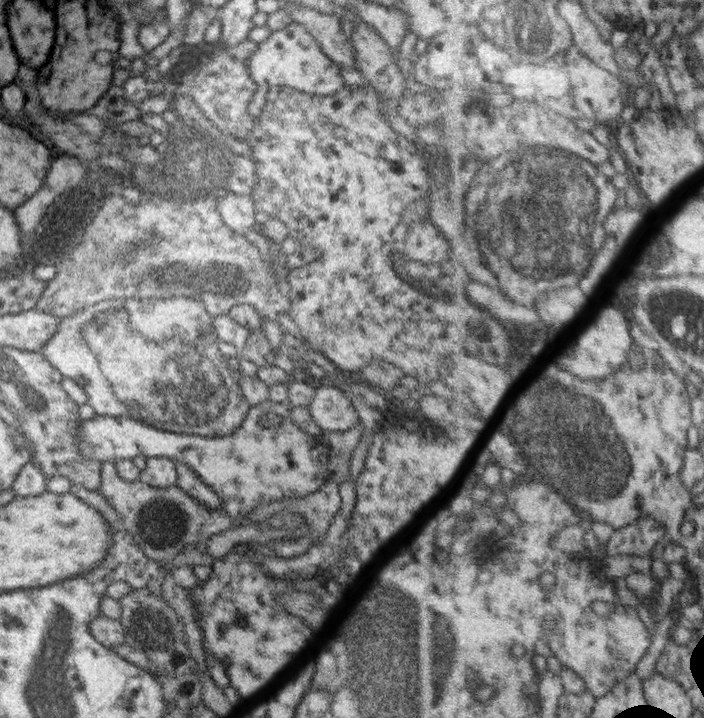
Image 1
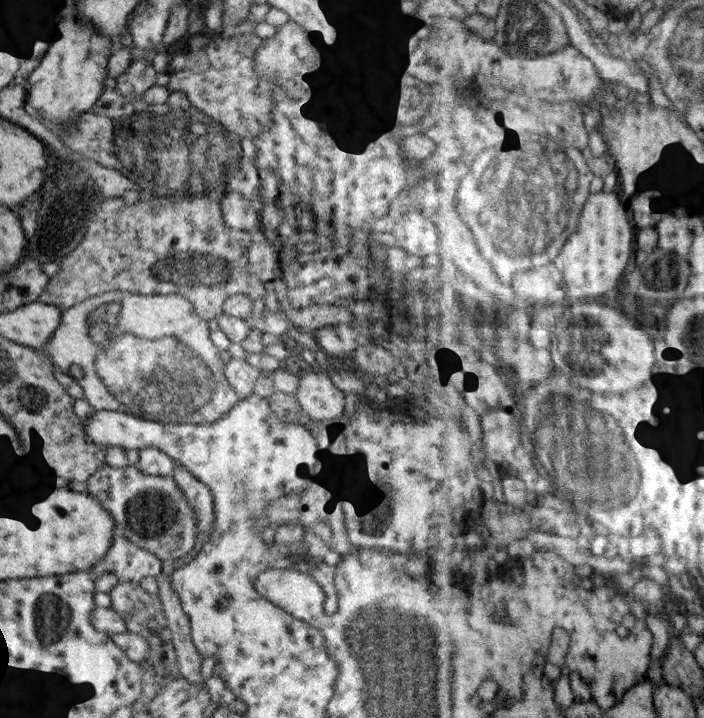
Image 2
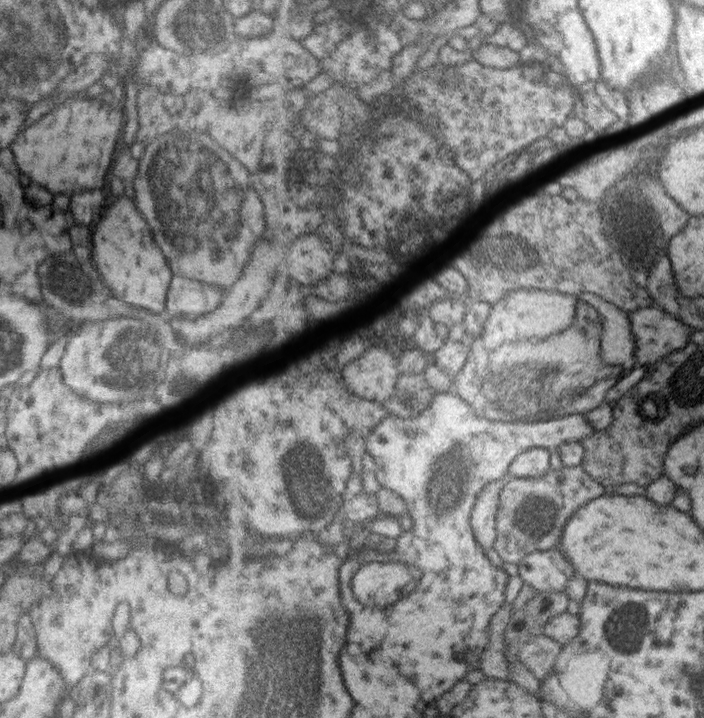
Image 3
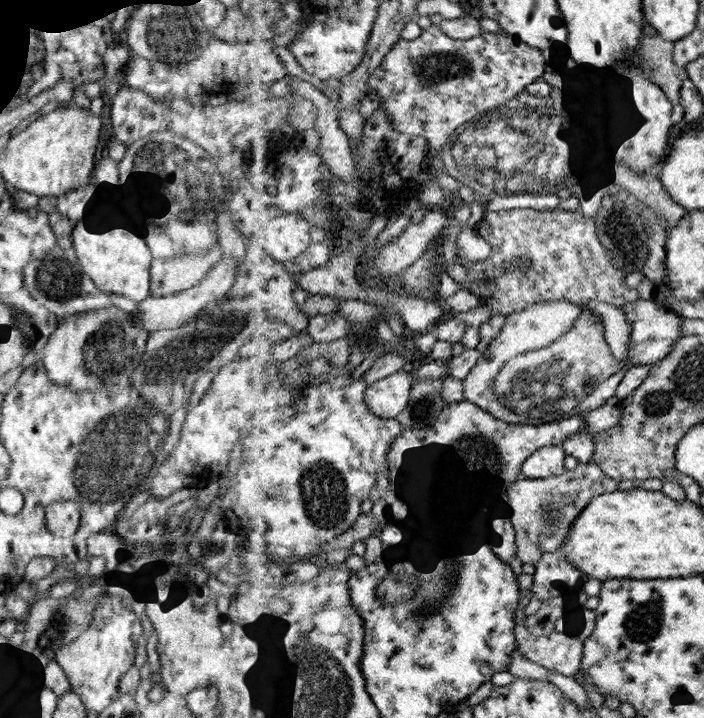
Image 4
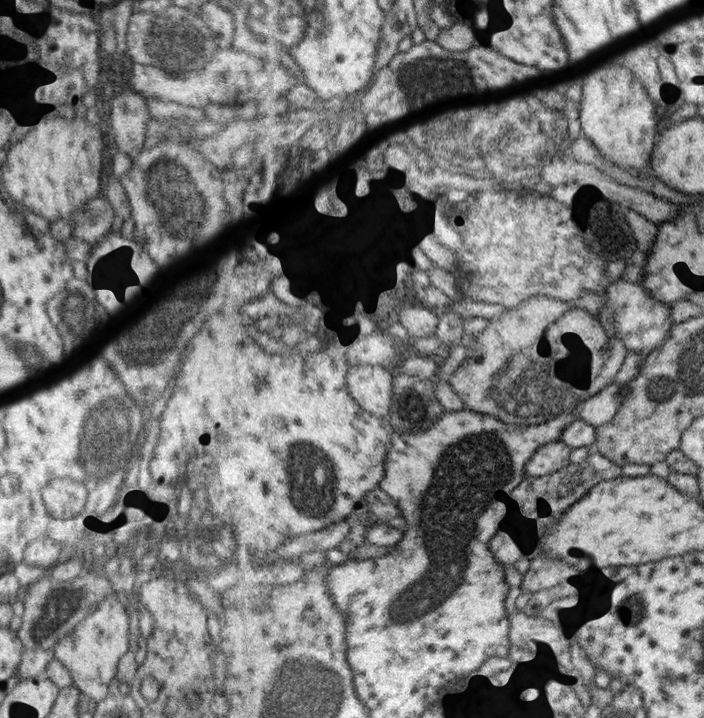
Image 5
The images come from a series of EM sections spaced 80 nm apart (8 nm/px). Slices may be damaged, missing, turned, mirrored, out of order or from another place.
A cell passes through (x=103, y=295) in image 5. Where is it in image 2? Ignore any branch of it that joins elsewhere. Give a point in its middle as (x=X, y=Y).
(x=593, y=262)

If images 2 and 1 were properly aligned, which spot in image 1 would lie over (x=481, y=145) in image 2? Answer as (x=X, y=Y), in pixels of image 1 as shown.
(x=492, y=155)

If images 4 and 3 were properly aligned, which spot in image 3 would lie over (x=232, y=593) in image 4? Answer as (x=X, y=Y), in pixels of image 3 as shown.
(x=209, y=570)

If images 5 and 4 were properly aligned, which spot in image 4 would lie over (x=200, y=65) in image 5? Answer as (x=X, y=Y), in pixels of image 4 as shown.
(x=190, y=57)

